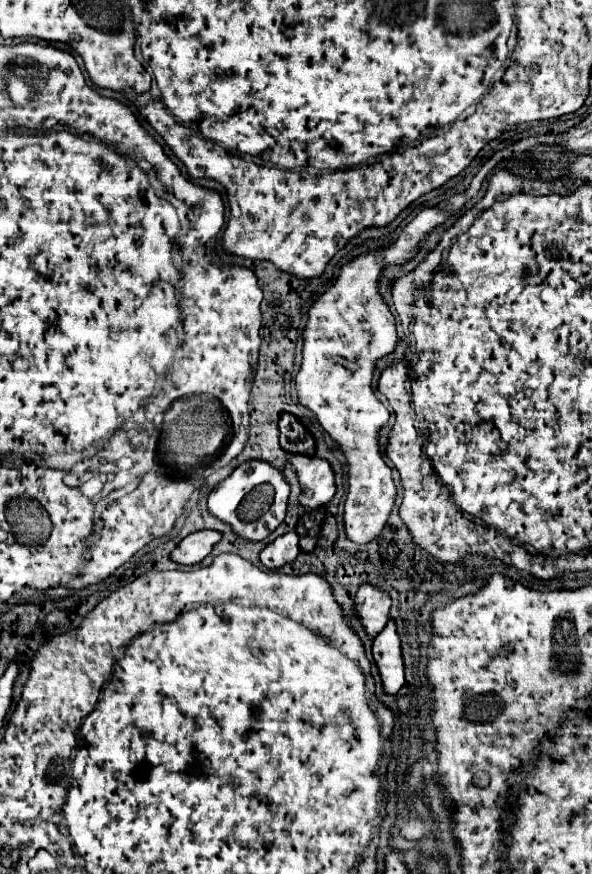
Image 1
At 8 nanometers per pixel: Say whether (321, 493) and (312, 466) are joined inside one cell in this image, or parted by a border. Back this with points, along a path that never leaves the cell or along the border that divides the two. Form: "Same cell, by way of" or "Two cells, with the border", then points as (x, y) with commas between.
Same cell, by way of (311, 484)

